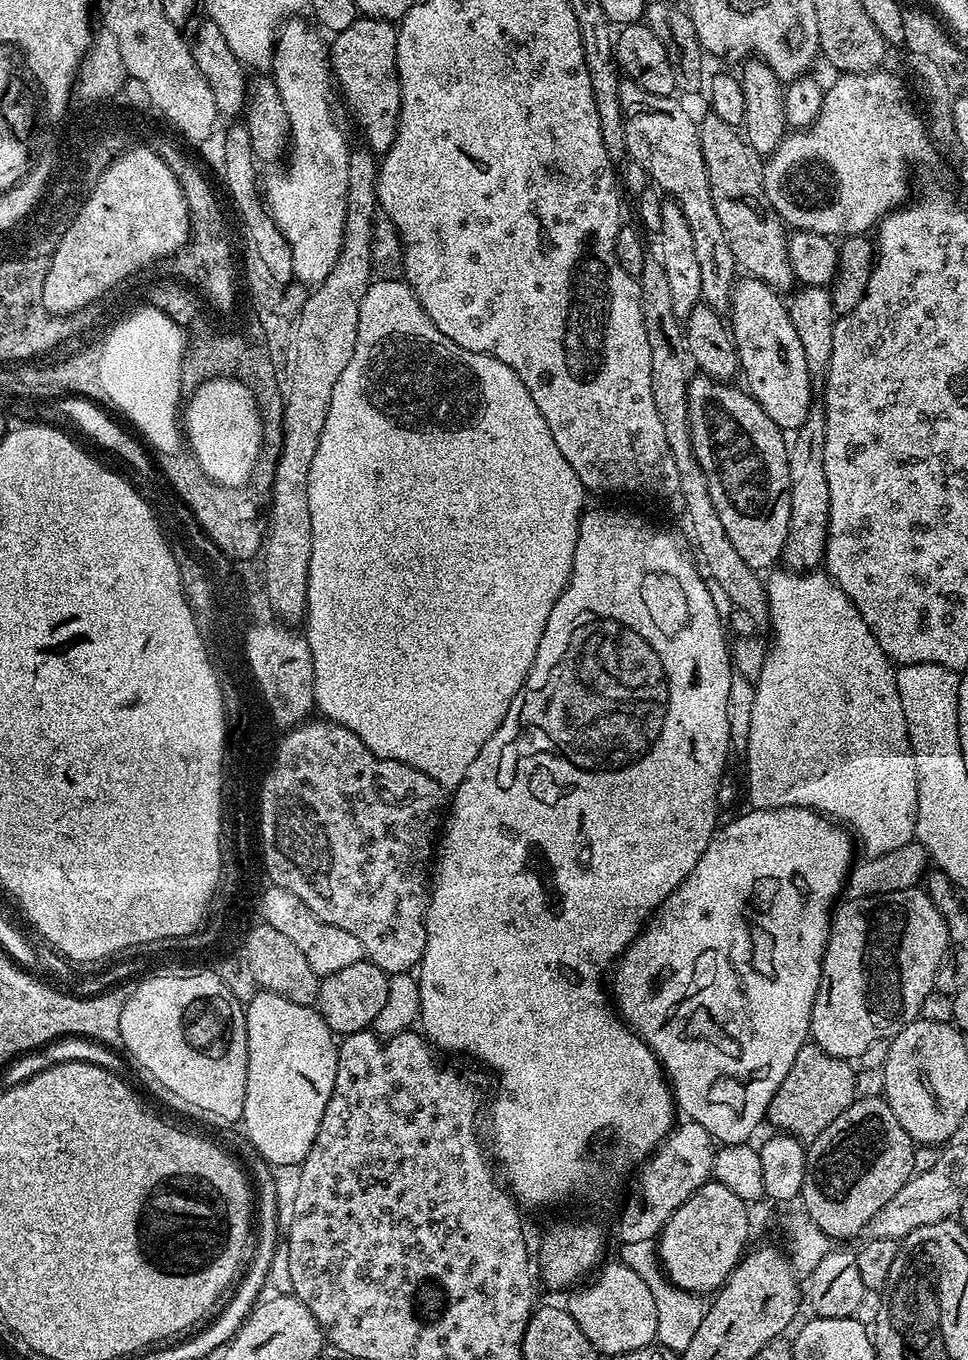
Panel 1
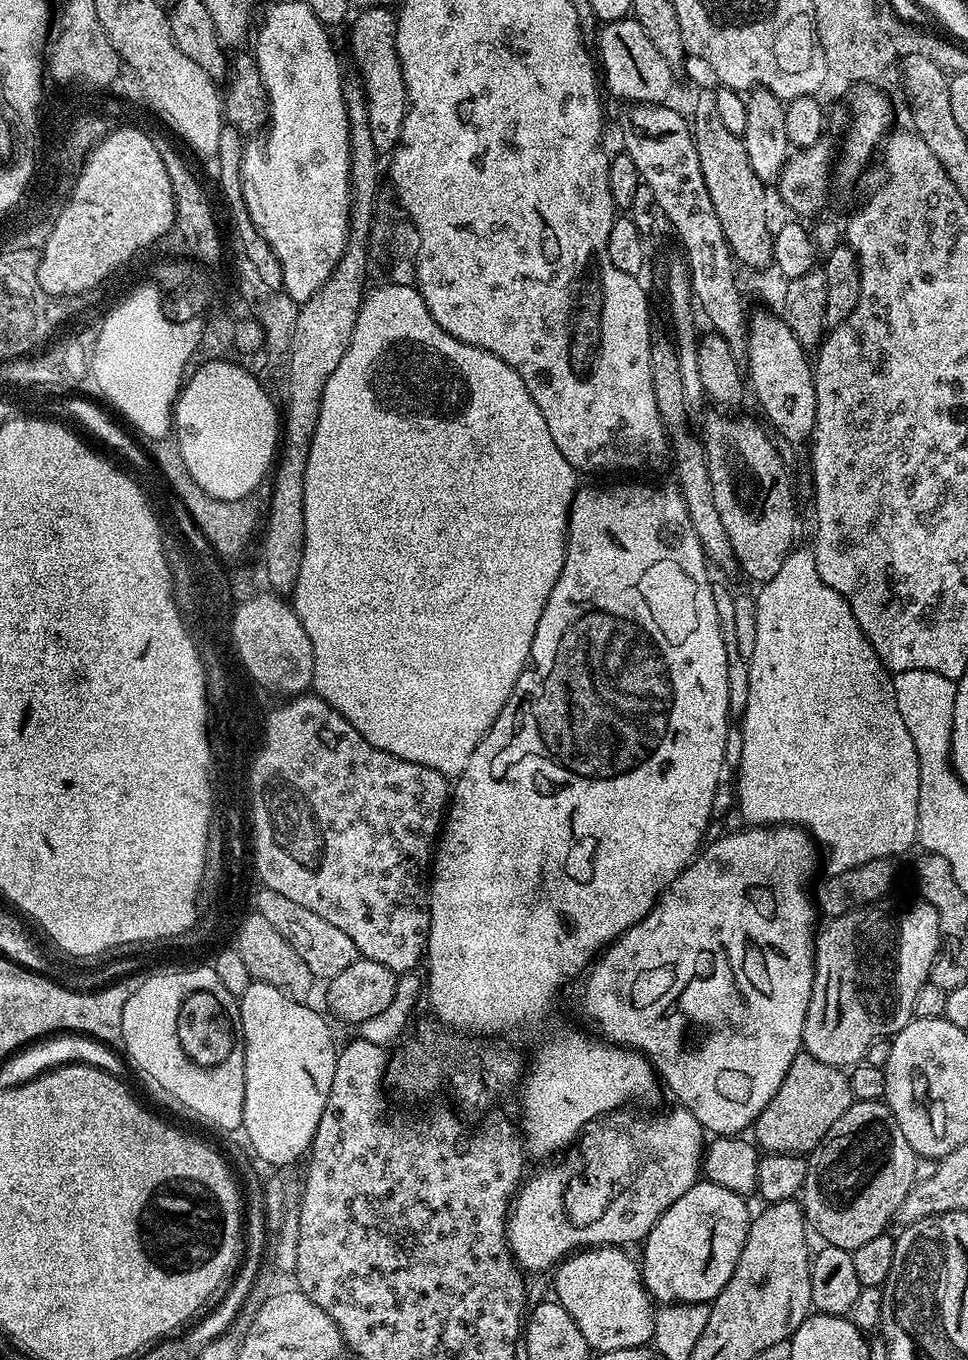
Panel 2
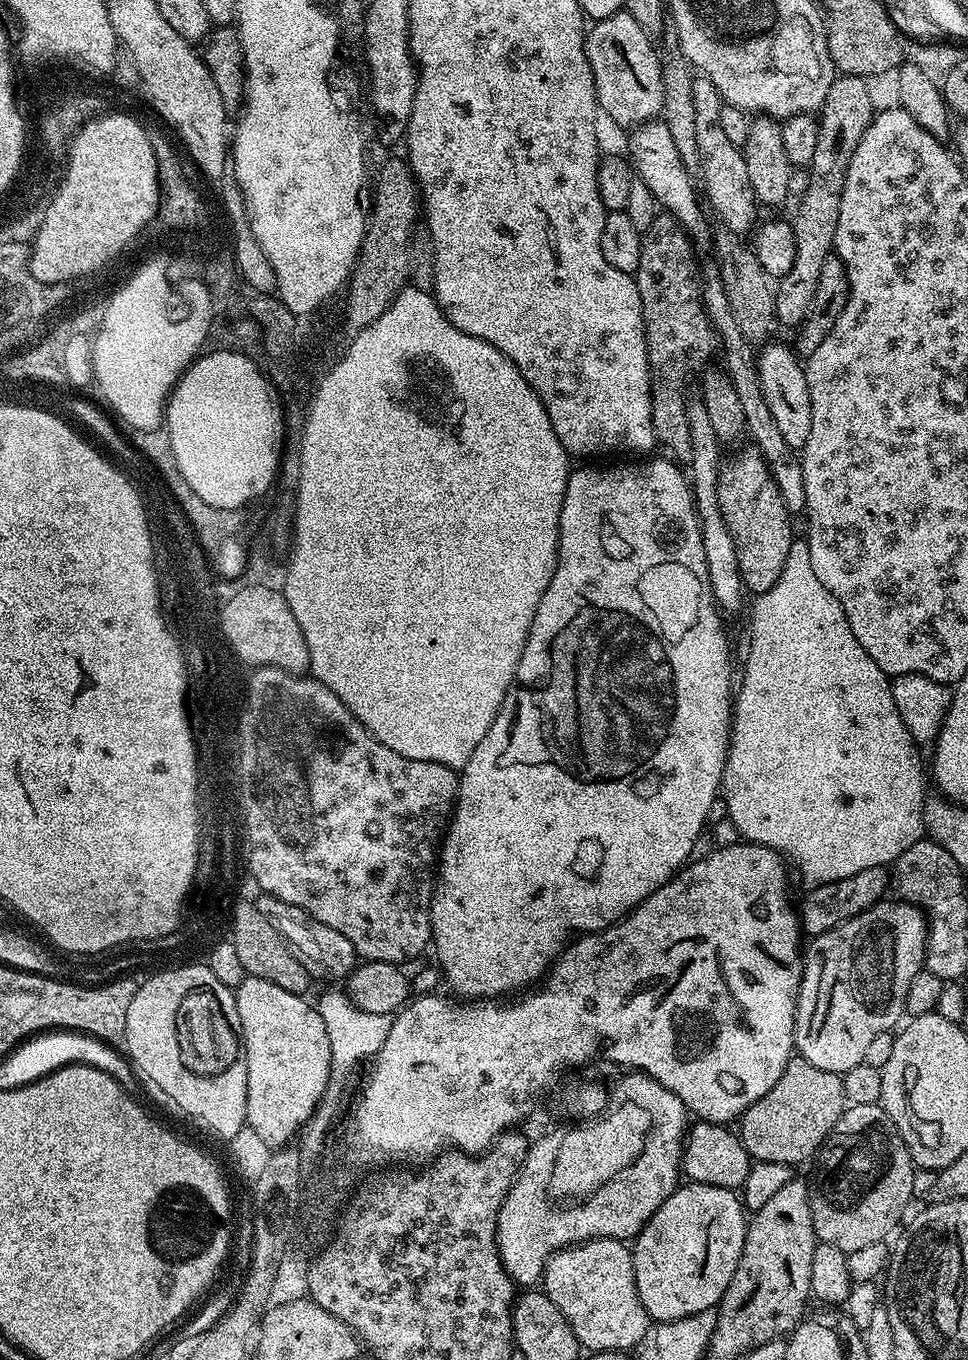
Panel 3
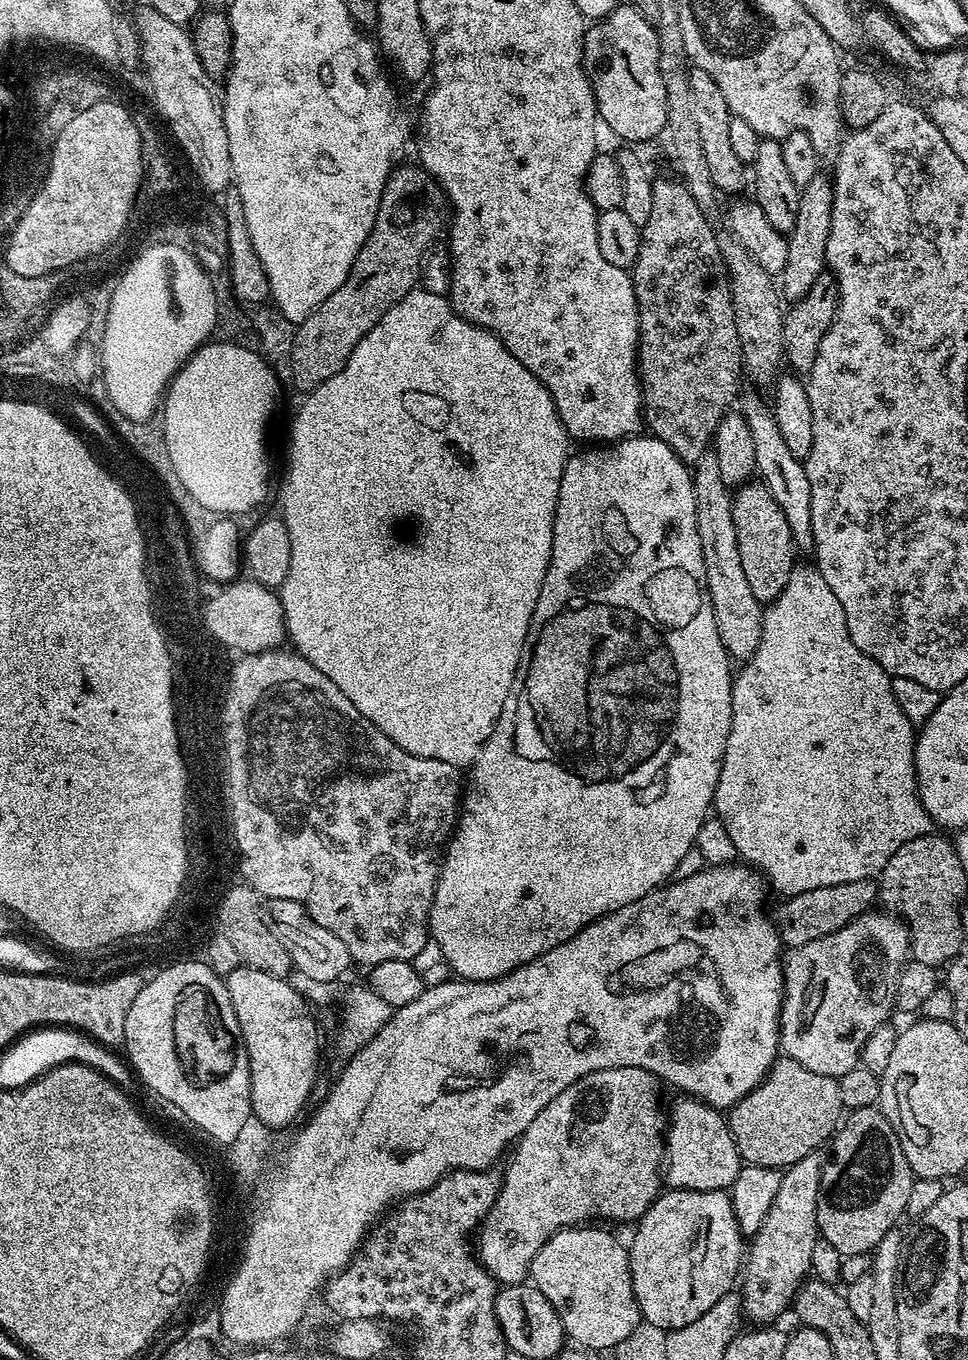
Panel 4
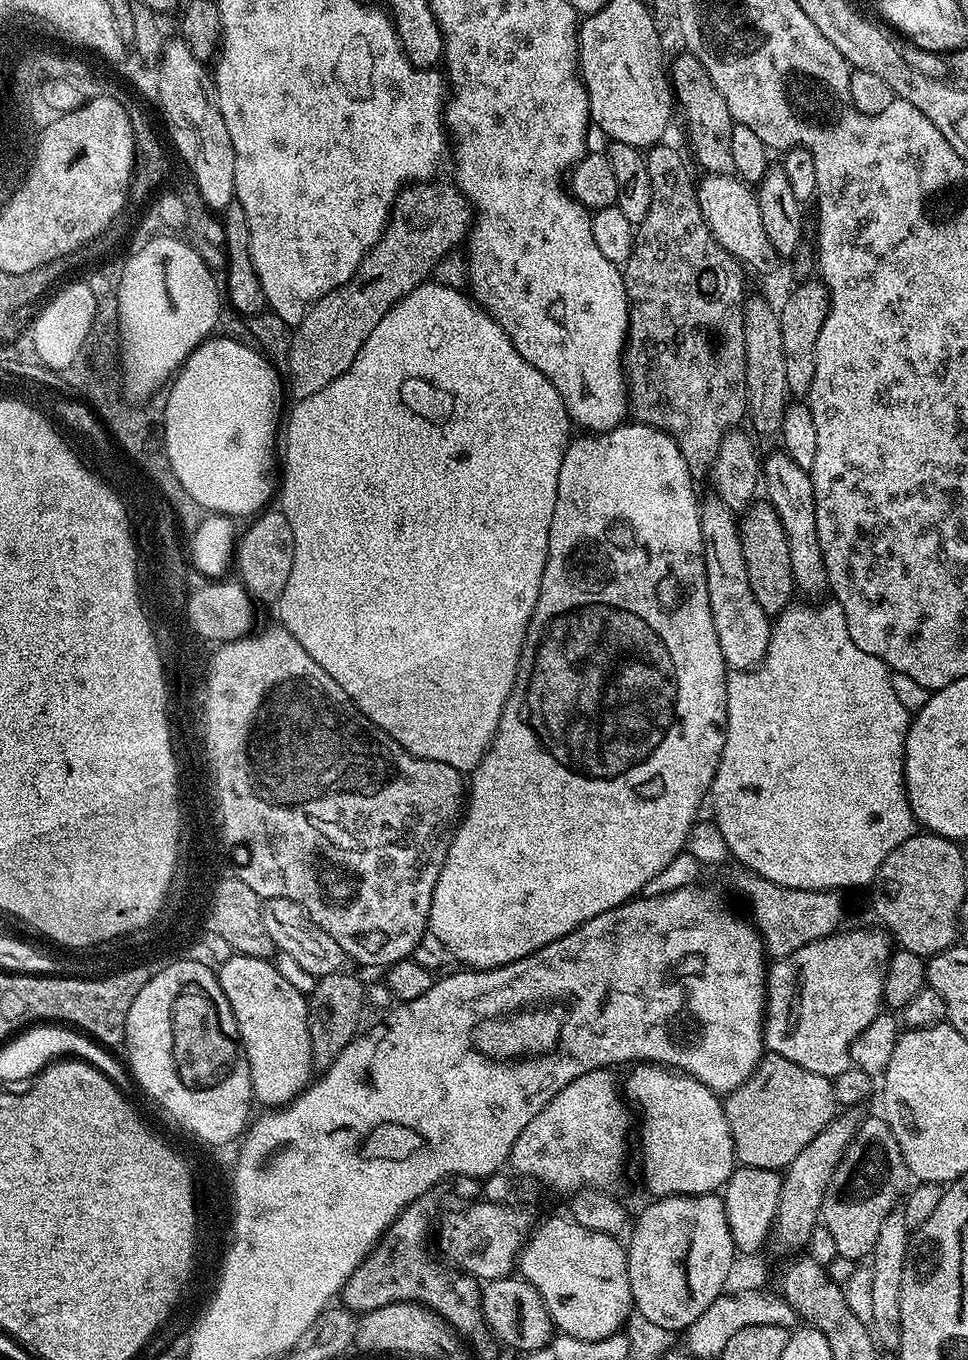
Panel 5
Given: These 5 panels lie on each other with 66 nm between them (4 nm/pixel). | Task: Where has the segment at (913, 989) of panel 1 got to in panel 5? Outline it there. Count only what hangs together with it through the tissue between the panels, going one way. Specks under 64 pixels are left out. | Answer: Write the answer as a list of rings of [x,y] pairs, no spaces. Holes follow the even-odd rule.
[[[879,927],[876,928],[833,932],[831,936],[796,948],[794,954],[777,959],[773,963],[776,965],[767,969],[764,1046],[768,1052],[790,1058],[790,1062],[802,1066],[802,1070],[829,1078],[849,1068],[848,1051],[854,1038],[874,1022],[884,1004],[884,974],[890,959],[890,940]]]

